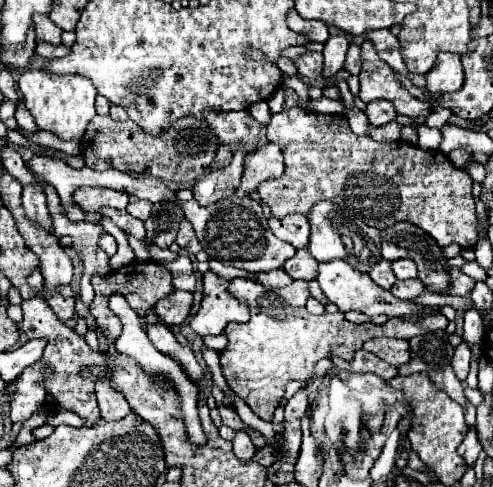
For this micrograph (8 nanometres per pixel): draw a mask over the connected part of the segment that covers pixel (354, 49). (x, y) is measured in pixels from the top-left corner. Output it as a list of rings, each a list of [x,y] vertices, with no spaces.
[[[350,45],[348,53],[346,53],[346,61],[344,61],[344,69],[352,75],[358,75],[362,69],[362,61],[360,61],[360,47],[358,45]]]

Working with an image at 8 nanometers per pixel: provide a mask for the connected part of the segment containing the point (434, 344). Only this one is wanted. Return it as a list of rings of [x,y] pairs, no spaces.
[[[434,331],[434,333],[426,333],[426,335],[420,335],[420,337],[414,337],[410,339],[410,353],[412,353],[412,361],[402,365],[398,371],[402,375],[410,375],[410,373],[428,373],[432,383],[442,389],[452,401],[456,401],[458,405],[462,405],[464,409],[464,417],[466,417],[466,425],[468,429],[476,429],[476,407],[464,397],[464,385],[460,381],[456,381],[456,375],[452,371],[452,365],[450,365],[450,359],[452,359],[452,353],[454,353],[454,347],[448,343],[448,335],[446,331]]]

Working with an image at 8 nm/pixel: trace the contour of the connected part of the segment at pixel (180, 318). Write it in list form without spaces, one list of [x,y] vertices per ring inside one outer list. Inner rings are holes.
[[[174,291],[172,295],[168,295],[164,301],[160,301],[156,305],[156,313],[166,325],[174,327],[174,325],[180,325],[186,321],[186,317],[190,315],[190,309],[192,309],[192,301],[194,301],[192,293]]]

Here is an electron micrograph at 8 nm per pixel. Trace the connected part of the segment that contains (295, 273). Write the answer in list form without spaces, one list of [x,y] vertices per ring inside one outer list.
[[[308,247],[298,249],[294,257],[290,257],[284,263],[284,271],[292,277],[292,279],[304,279],[304,281],[312,281],[316,279],[316,265],[318,261],[308,253]]]

